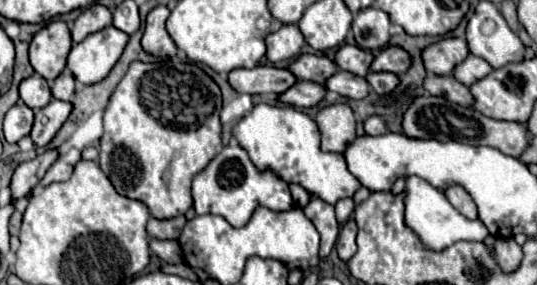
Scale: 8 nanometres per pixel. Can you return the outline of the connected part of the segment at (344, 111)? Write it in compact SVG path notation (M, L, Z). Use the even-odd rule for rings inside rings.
M347 104L325 106L317 112L315 122L321 132L321 150L343 152L355 140L355 114Z

